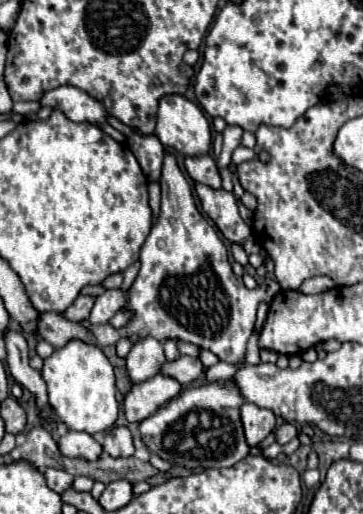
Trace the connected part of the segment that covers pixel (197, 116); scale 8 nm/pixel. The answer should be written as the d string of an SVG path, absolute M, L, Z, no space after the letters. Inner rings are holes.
M178 94L160 100L156 136L184 156L202 156L210 148L208 120L194 102Z

